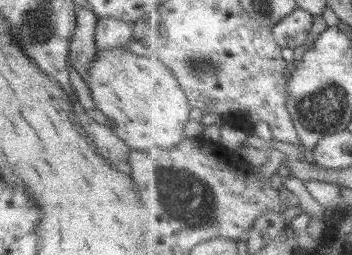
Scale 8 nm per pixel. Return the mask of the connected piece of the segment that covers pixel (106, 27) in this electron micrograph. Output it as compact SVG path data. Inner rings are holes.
M100 17L95 26L96 50L126 47L132 38L134 21L122 21L110 17Z

